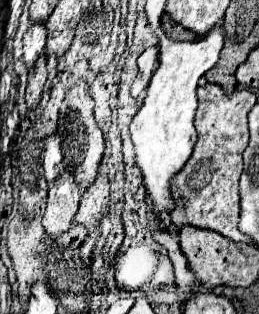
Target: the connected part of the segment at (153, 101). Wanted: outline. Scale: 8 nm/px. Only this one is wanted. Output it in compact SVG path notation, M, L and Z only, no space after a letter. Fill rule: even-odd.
M222 29L210 31L206 37L186 43L186 41L170 41L164 31L160 33L160 67L152 75L152 83L148 85L146 99L140 111L134 115L130 123L130 137L136 151L136 165L144 177L144 185L148 191L148 199L152 203L152 213L158 223L170 225L170 211L176 205L172 199L170 181L190 159L196 145L196 129L194 115L198 107L196 87L198 79L216 65L218 53L224 43Z

